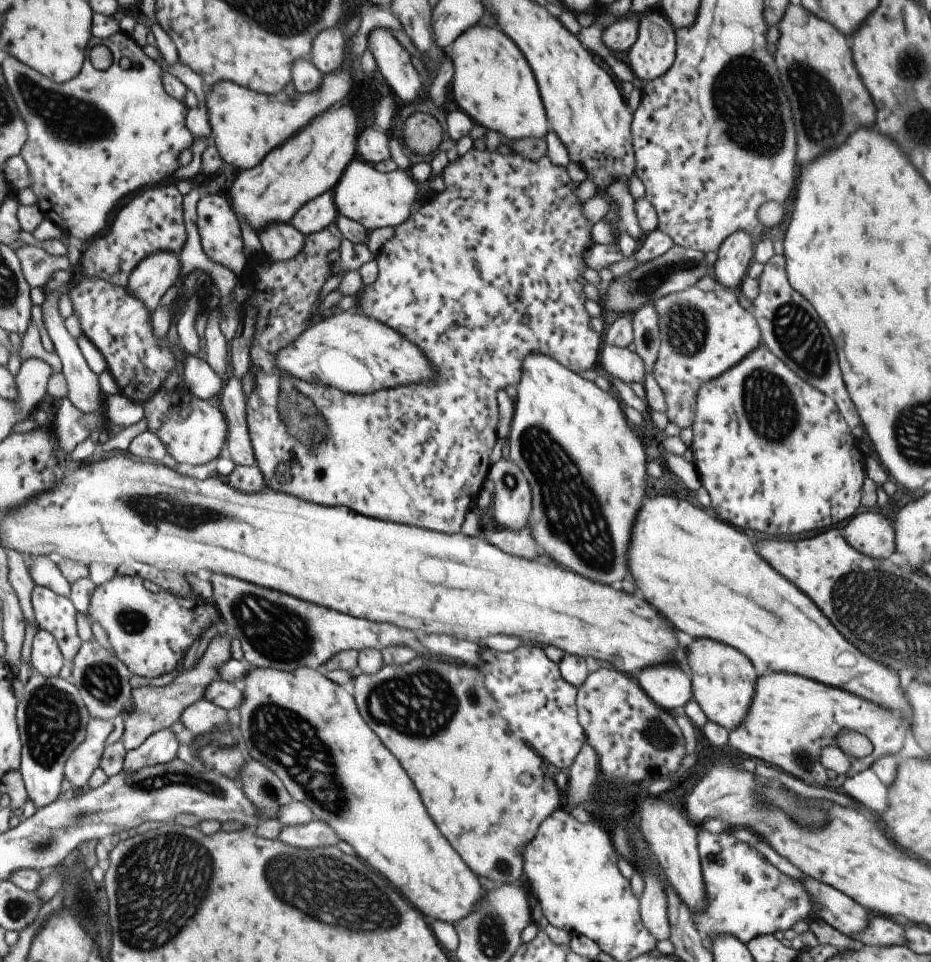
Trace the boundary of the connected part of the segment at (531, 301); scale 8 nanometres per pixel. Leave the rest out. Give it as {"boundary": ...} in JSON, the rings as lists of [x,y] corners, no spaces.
{"boundary":[[[467,150],[463,156],[455,158],[454,162],[448,162],[442,168],[441,180],[443,190],[431,193],[428,198],[421,201],[419,208],[411,214],[405,222],[401,222],[393,228],[393,235],[387,238],[375,252],[374,261],[377,265],[377,278],[373,284],[363,286],[363,291],[358,295],[358,311],[366,317],[373,318],[397,330],[407,342],[417,346],[425,358],[429,358],[435,376],[433,380],[425,384],[409,384],[409,386],[397,386],[397,388],[381,389],[371,394],[351,394],[331,388],[329,386],[317,386],[317,384],[305,384],[299,382],[287,374],[277,374],[273,370],[273,354],[285,346],[291,338],[301,334],[303,328],[311,324],[311,312],[319,304],[319,292],[325,281],[332,276],[332,264],[327,260],[327,254],[331,250],[337,250],[341,244],[341,233],[334,223],[328,224],[319,232],[305,235],[305,242],[301,252],[297,256],[291,256],[289,260],[269,259],[262,251],[247,258],[241,274],[235,276],[235,282],[245,288],[245,300],[249,304],[255,304],[255,320],[253,324],[252,341],[249,345],[249,374],[252,376],[253,386],[247,396],[245,406],[245,420],[254,456],[254,464],[259,468],[265,488],[277,492],[290,494],[298,499],[312,502],[314,505],[328,507],[347,507],[357,514],[366,517],[379,518],[389,522],[401,523],[407,526],[429,529],[435,532],[452,535],[457,533],[463,524],[465,514],[476,504],[476,498],[482,489],[490,467],[489,454],[498,439],[496,437],[497,422],[497,390],[505,388],[508,384],[517,384],[521,380],[521,367],[525,356],[529,354],[549,354],[549,358],[555,358],[561,362],[561,366],[567,366],[573,372],[583,372],[597,366],[599,367],[599,350],[601,350],[602,338],[589,328],[589,316],[584,308],[585,296],[583,286],[587,284],[581,276],[584,268],[589,268],[583,261],[585,251],[595,245],[590,240],[590,231],[593,224],[589,222],[581,212],[582,203],[575,196],[575,188],[579,182],[569,178],[563,166],[557,166],[549,162],[549,156],[545,153],[537,161],[532,161],[511,151],[511,154],[501,154],[493,150]]]}

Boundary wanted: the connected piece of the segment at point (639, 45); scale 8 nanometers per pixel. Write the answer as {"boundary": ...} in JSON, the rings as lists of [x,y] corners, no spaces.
{"boundary":[[[658,9],[646,11],[637,19],[637,38],[627,49],[626,65],[636,79],[636,84],[644,84],[665,74],[674,61],[674,29]]]}

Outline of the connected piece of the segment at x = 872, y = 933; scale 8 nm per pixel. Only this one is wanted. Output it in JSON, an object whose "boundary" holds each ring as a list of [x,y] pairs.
{"boundary":[[[877,916],[869,918],[873,918],[873,920],[869,920],[867,922],[867,928],[863,930],[863,932],[853,932],[853,934],[849,934],[847,938],[851,938],[851,940],[858,940],[862,945],[867,946],[899,946],[903,945],[905,942],[905,930],[901,928],[901,926],[897,926],[895,922],[891,922],[889,918],[877,918]]]}

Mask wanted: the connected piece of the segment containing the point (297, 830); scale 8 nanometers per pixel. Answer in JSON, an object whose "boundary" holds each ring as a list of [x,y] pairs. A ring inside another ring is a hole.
{"boundary":[[[315,819],[299,826],[281,827],[277,840],[301,850],[335,846],[339,842],[331,826]]]}

